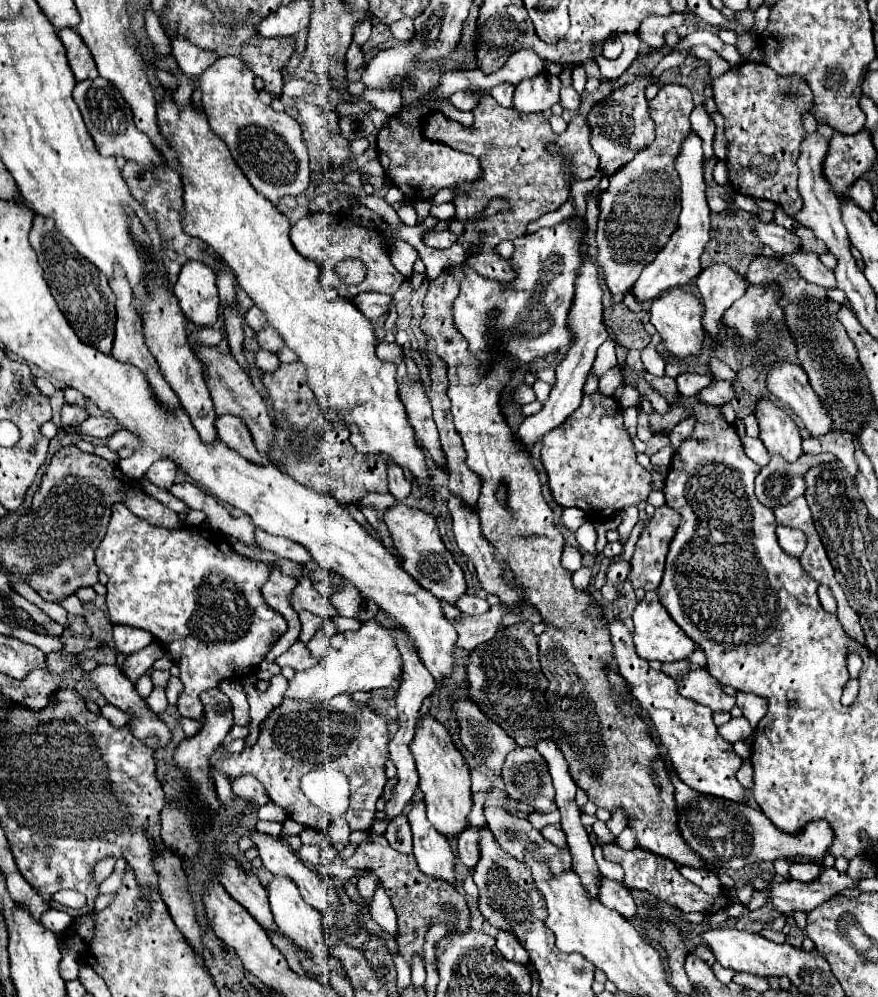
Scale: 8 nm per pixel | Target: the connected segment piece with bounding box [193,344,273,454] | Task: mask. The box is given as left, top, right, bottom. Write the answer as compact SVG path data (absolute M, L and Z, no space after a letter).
M195 344L193 350L199 356L205 372L207 372L207 386L211 392L211 400L215 404L215 414L217 416L221 416L221 414L239 416L251 430L257 450L267 454L269 440L273 440L273 420L269 418L267 406L265 406L263 398L259 396L259 392L253 388L249 376L237 364L237 360L231 356L231 352L221 352L217 346L205 346L205 344Z

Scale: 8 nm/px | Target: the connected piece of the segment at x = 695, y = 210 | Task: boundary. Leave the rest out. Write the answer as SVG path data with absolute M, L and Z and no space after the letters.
M695 132L687 136L687 140L681 146L681 154L677 156L675 168L681 178L681 216L679 216L679 226L671 240L657 252L655 260L647 264L635 282L633 296L637 302L653 300L661 296L661 292L675 288L675 286L685 286L689 284L695 276L699 276L701 266L699 258L703 254L703 248L709 240L709 206L705 200L705 182L703 182L703 150L701 150L701 140Z

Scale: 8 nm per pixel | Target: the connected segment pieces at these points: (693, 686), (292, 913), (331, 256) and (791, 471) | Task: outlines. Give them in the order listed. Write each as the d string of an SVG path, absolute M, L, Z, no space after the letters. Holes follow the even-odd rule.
M705 668L691 670L689 674L681 676L677 684L681 696L693 698L695 702L709 707L713 712L730 712L735 706L735 698L727 696L721 690L719 682Z
M277 876L269 886L269 904L271 904L271 912L275 918L275 924L279 928L279 932L291 940L293 946L297 946L301 952L307 954L307 958L315 964L315 966L325 966L327 958L329 958L329 950L327 950L327 942L325 942L325 928L323 928L323 918L319 914L319 910L311 908L309 904L305 904L305 900L301 898L299 890L295 888L295 884L289 878Z
M311 212L311 214L303 216L299 222L295 222L291 226L289 236L291 236L291 242L301 256L319 264L321 286L325 290L335 288L335 292L341 294L343 298L353 298L359 292L381 292L381 294L391 294L393 296L405 280L405 276L401 276L395 270L395 266L391 264L381 236L375 230L369 230L369 228L363 228L363 226L351 222L349 216L339 216L339 214L329 214L329 212ZM345 258L359 258L367 266L367 276L361 284L345 286L343 282L339 282L339 276L335 274L333 268L335 268L337 262L341 262Z
M801 454L797 462L787 464L781 456L771 456L771 462L761 468L755 480L755 494L759 502L769 508L789 504L805 492L805 472L815 464L825 464L833 454Z

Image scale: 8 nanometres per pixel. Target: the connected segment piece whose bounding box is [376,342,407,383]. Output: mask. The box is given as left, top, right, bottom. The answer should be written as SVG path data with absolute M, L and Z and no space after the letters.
M380 342L376 347L376 354L381 360L393 362L397 365L396 380L399 383L407 374L402 346L396 342Z

